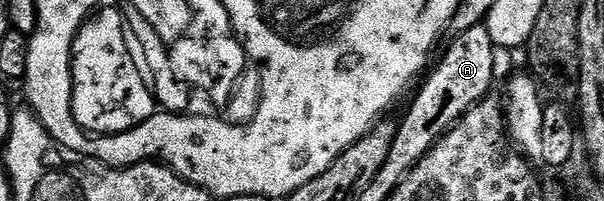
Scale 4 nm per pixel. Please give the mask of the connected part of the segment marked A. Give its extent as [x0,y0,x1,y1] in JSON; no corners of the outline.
[389,24,498,161]

